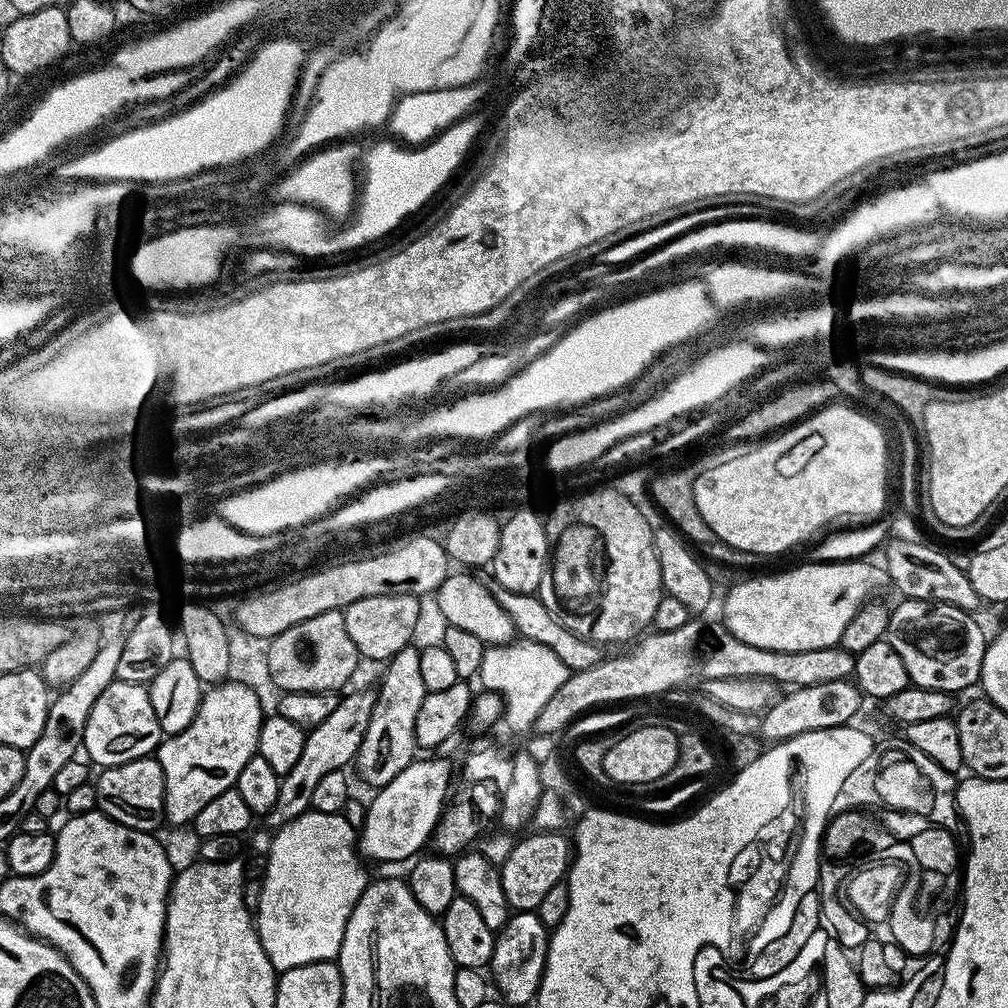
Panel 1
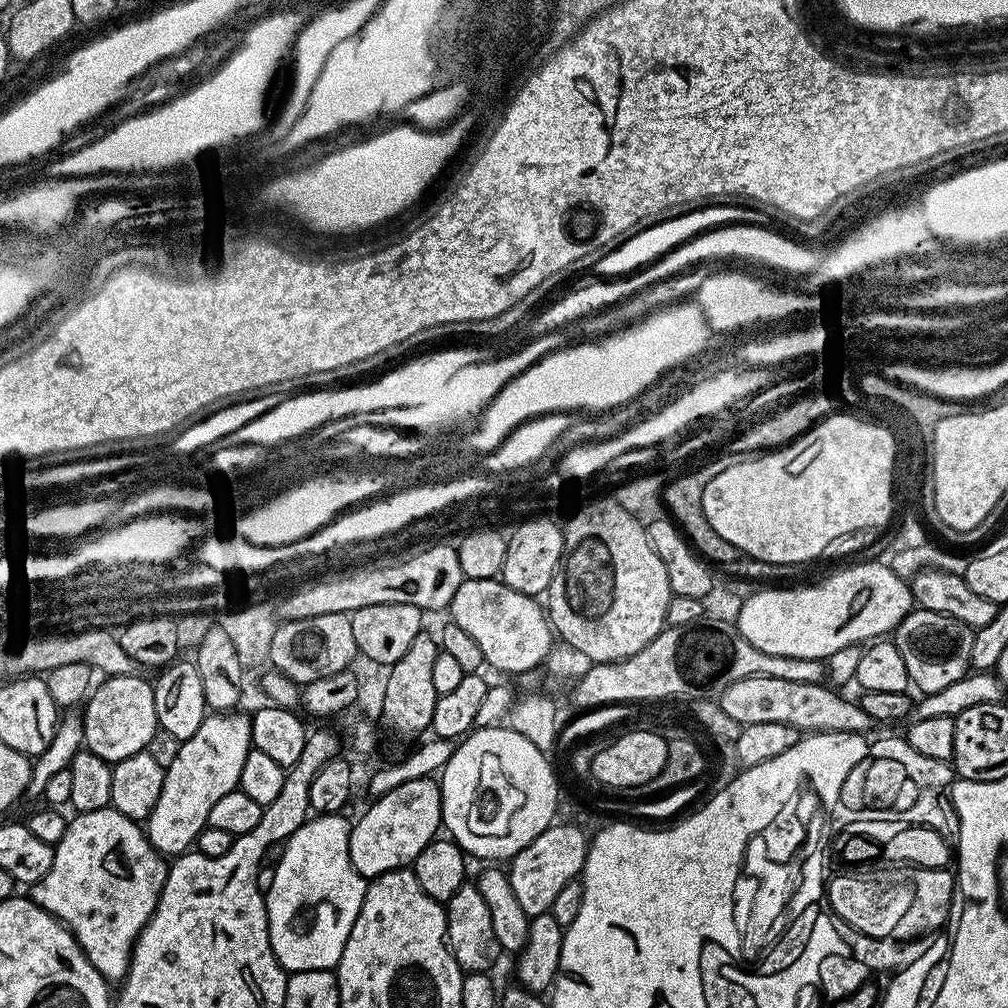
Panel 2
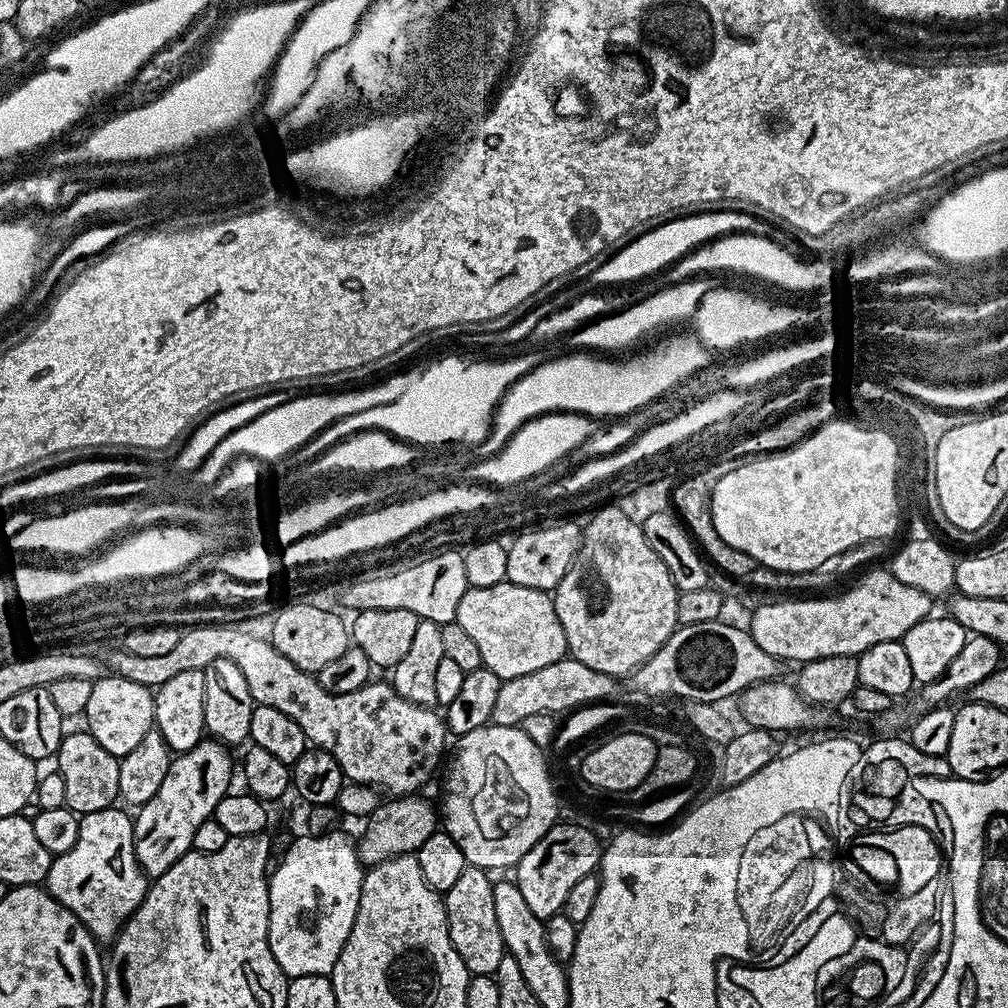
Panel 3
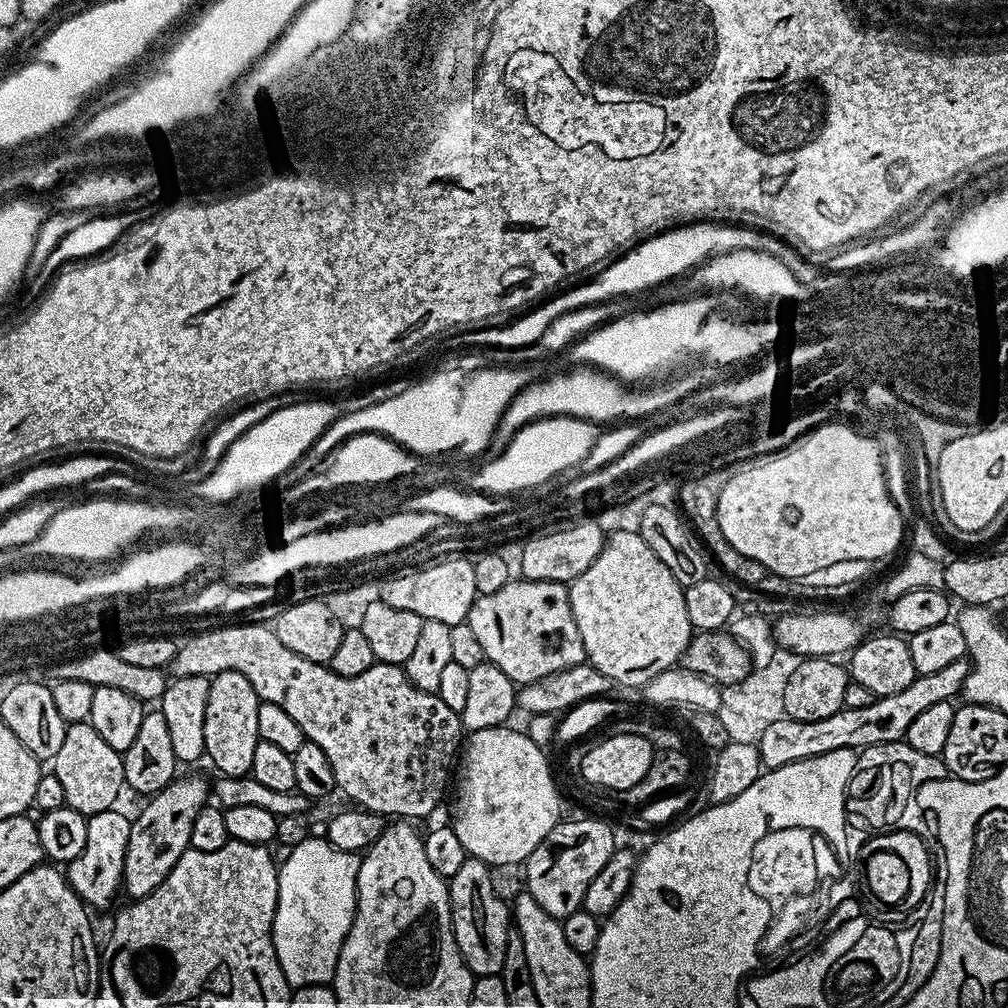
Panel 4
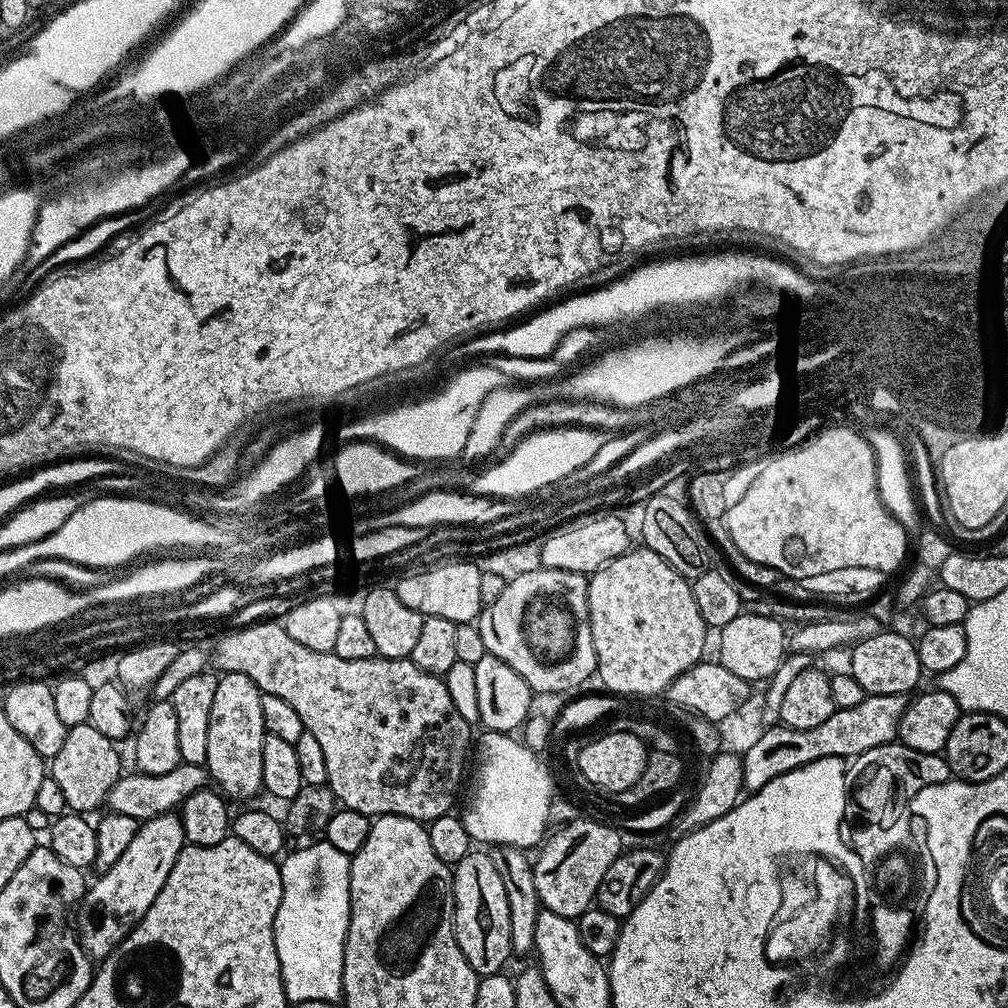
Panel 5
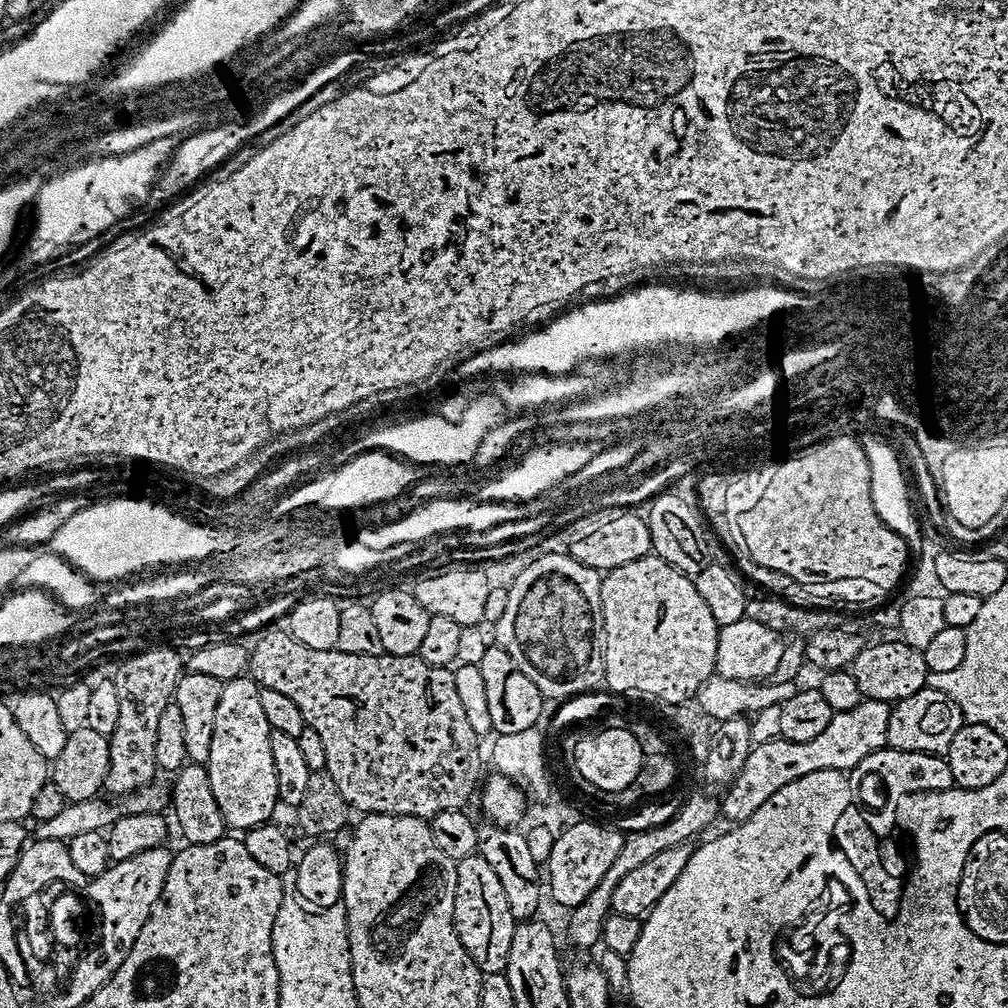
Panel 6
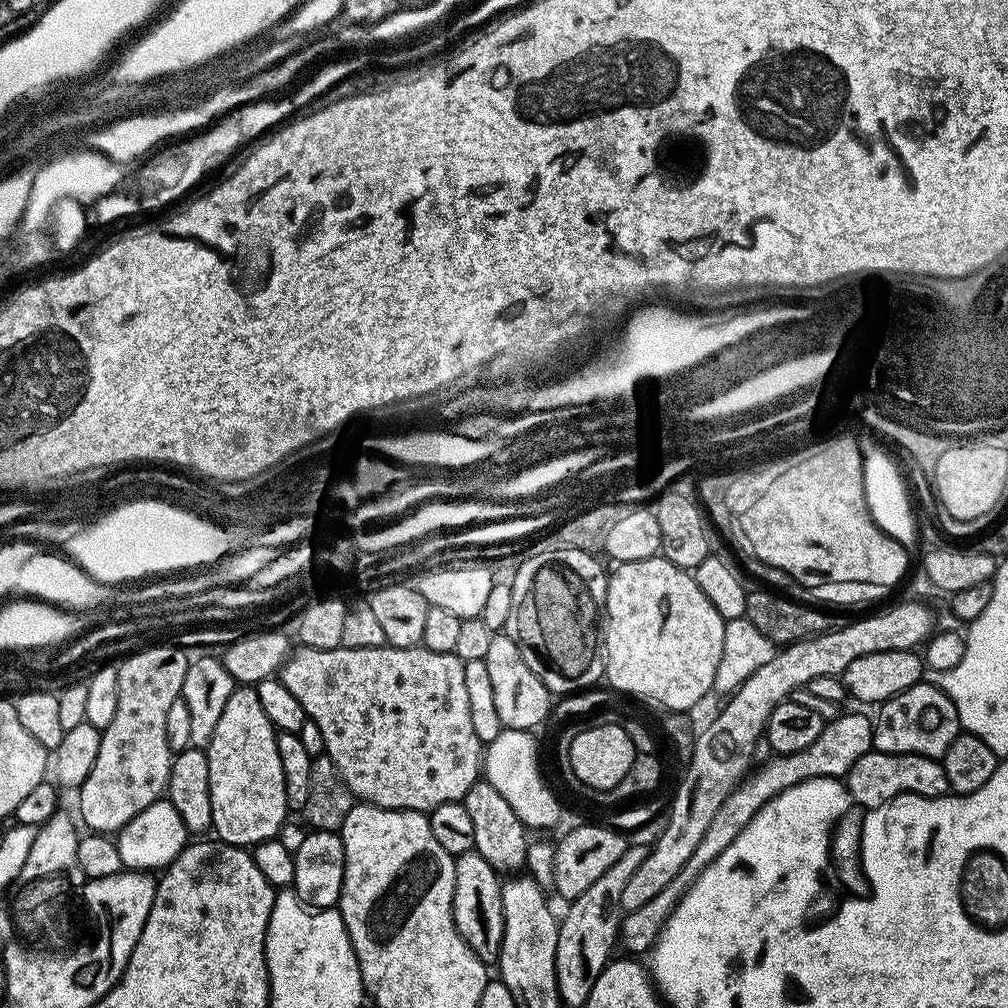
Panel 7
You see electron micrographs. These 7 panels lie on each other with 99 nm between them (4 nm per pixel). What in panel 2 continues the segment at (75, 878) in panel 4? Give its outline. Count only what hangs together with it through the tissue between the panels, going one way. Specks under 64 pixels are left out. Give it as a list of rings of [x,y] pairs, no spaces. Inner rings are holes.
[[[109,806],[93,812],[81,812],[67,821],[65,833],[54,845],[54,862],[47,874],[31,885],[30,898],[42,906],[42,910],[57,916],[72,931],[80,949],[88,955],[90,963],[103,974],[105,980],[120,982],[128,974],[132,947],[160,901],[168,869],[165,857],[153,848],[145,829],[137,821],[126,818],[126,814],[117,808]]]

